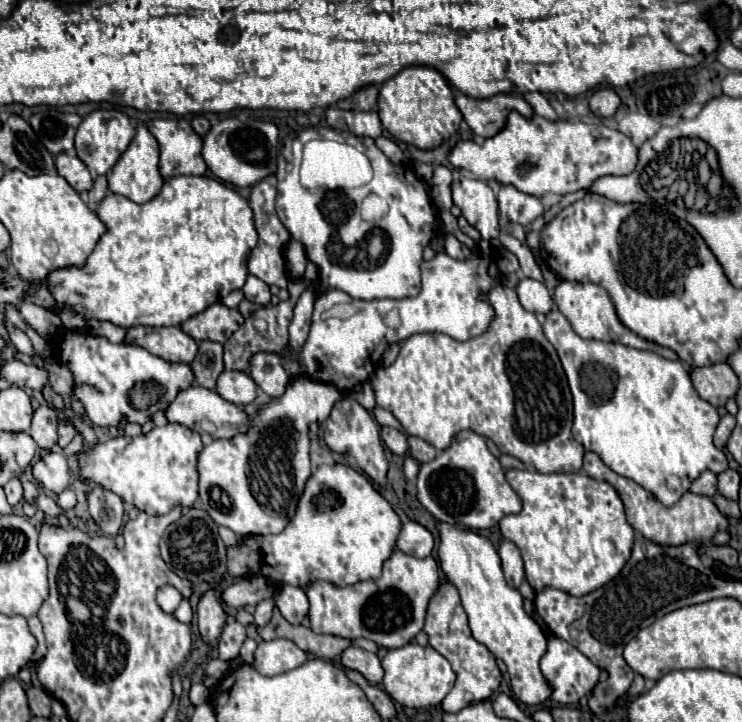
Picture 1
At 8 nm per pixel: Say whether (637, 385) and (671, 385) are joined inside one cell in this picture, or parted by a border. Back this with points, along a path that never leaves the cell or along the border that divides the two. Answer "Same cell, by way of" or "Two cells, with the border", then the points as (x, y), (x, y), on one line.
Same cell, by way of (654, 385)

